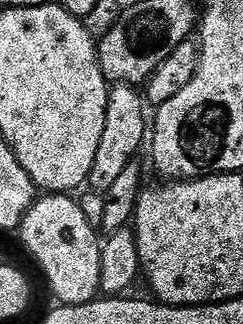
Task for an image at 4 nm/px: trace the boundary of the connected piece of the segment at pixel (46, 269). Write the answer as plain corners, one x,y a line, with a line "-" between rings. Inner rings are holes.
51,193
39,197
22,217
20,235
27,252
38,261
51,292
59,298
57,301
68,306
83,306
85,302
95,301
100,294
102,242
99,231
88,224
81,205
70,198
73,197

